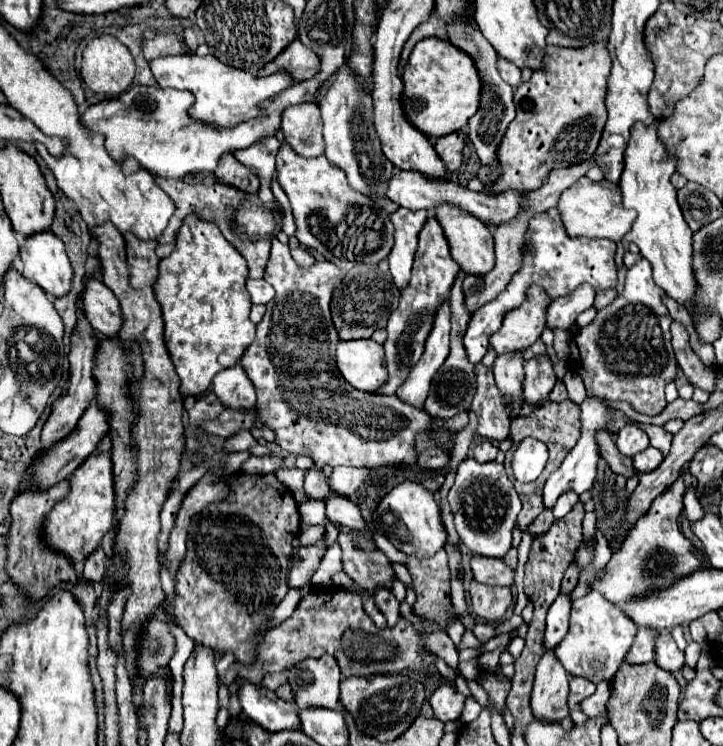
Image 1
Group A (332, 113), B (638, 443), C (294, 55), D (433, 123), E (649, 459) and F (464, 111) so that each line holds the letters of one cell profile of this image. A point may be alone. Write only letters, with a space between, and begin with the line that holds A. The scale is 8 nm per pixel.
A
B
C
D F
E

